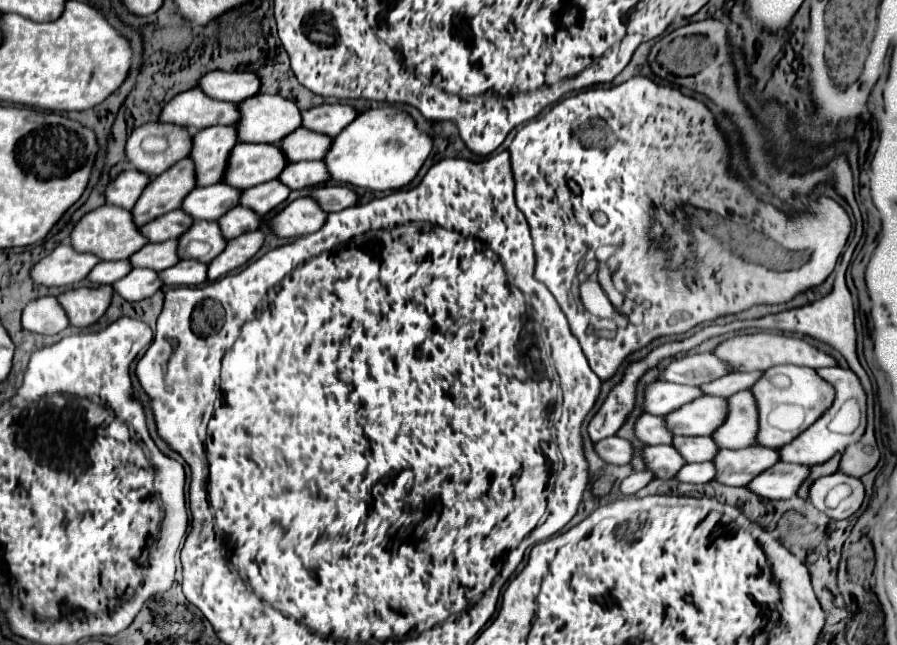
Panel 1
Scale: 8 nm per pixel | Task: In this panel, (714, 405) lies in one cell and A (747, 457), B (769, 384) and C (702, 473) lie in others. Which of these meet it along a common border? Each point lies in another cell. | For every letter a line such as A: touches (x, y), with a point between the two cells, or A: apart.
A: apart
B: apart
C: apart

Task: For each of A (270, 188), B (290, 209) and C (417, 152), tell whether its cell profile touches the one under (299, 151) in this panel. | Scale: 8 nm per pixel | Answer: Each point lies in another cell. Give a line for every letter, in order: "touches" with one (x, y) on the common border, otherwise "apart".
A: apart
B: apart
C: touches (326, 149)

